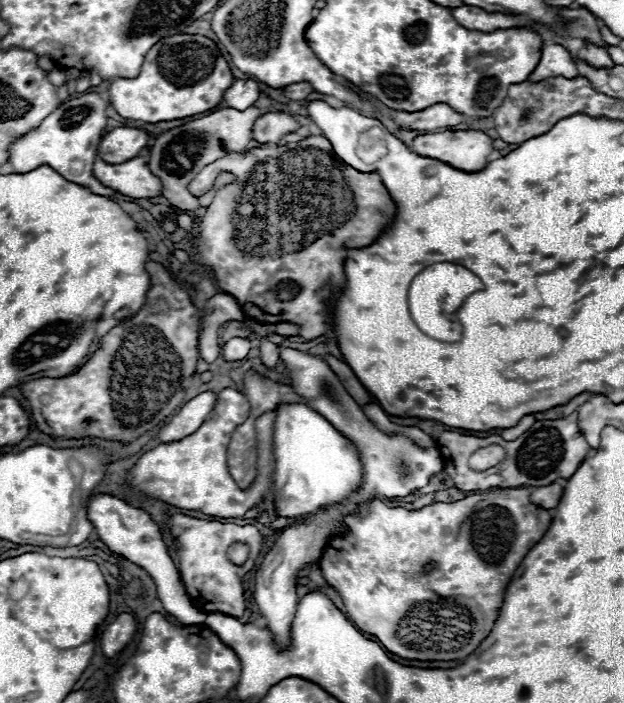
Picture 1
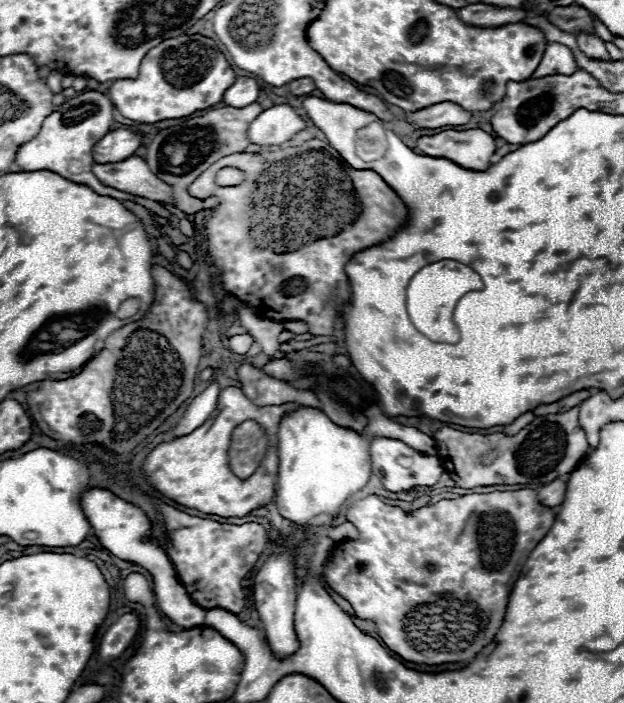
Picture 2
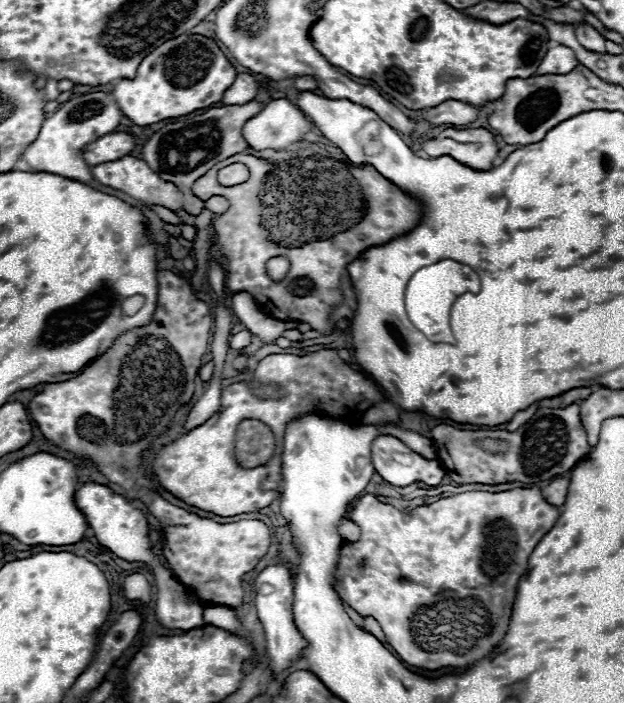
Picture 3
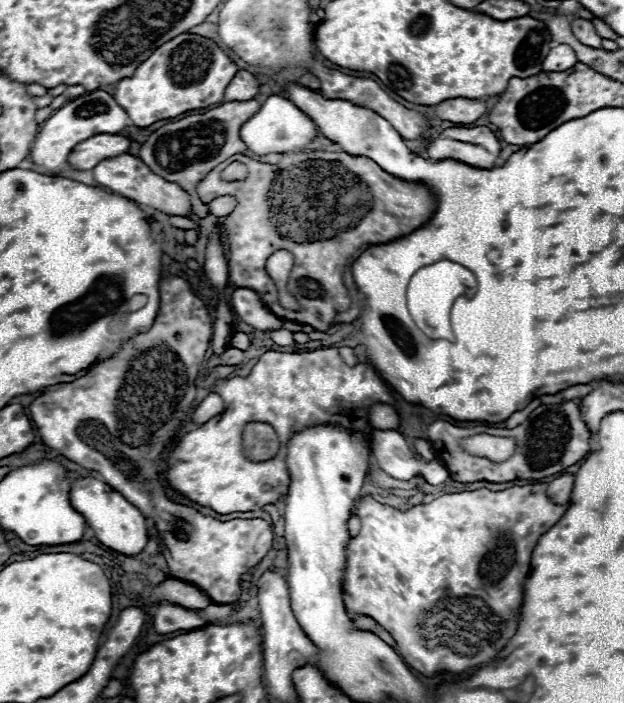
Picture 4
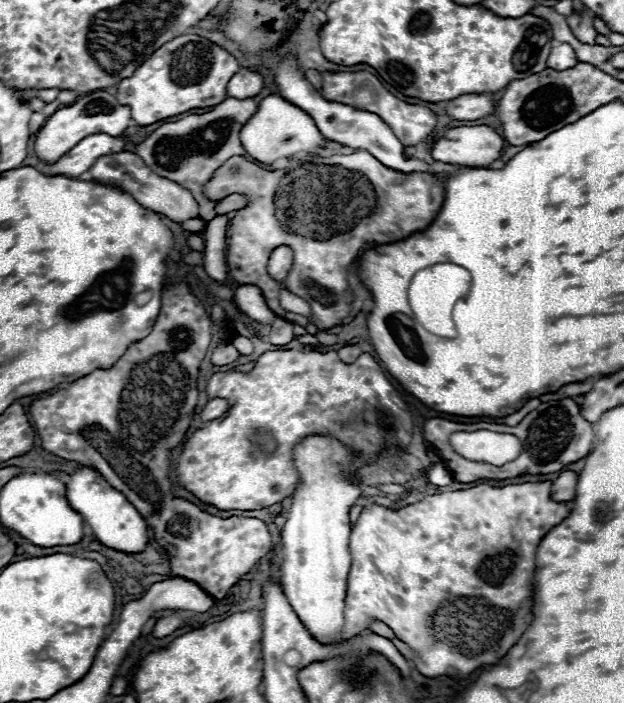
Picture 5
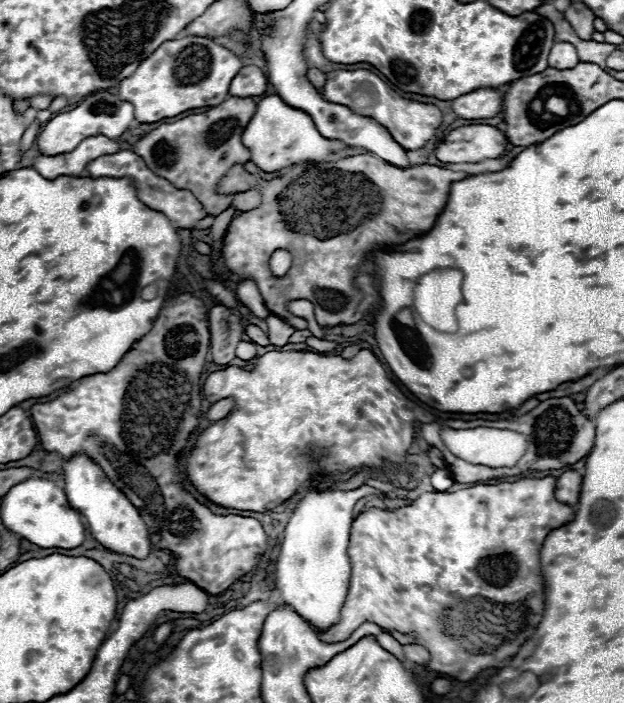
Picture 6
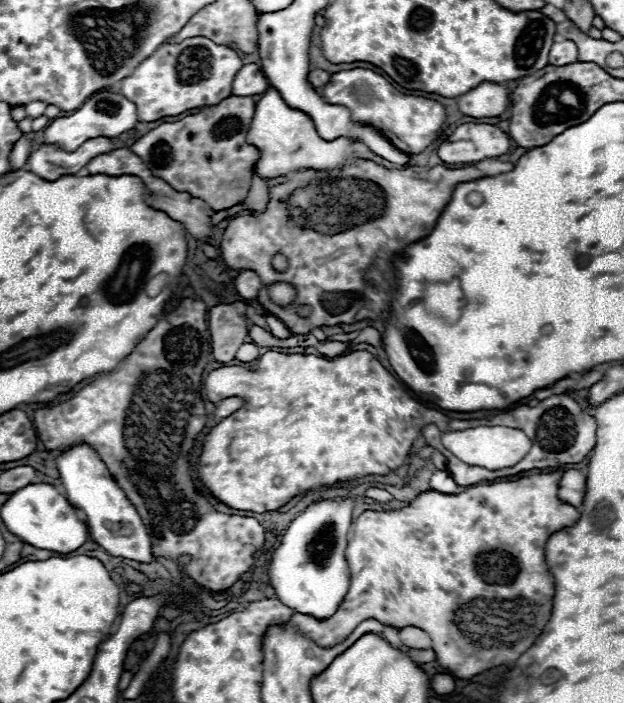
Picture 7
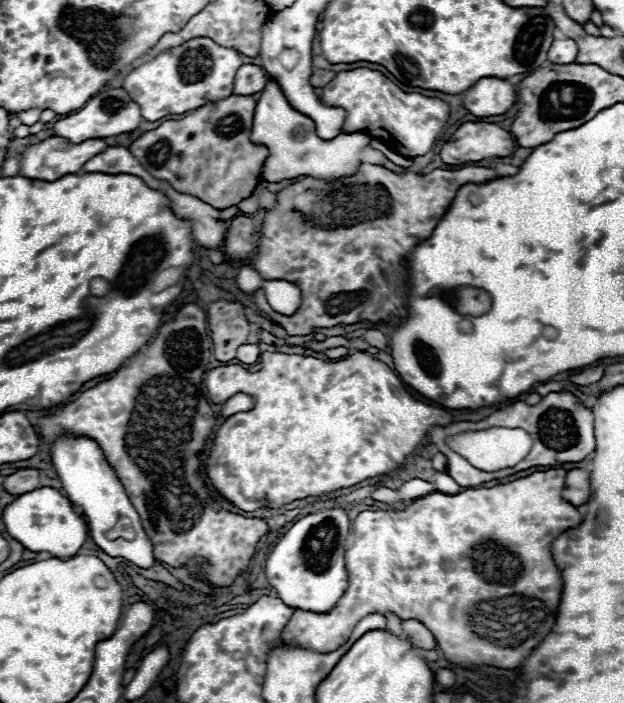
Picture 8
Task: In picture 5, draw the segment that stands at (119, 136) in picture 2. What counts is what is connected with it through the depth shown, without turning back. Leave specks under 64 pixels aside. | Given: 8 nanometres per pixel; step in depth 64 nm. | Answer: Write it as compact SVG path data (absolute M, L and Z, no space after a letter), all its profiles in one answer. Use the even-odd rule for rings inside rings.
M92 134L80 140L66 156L62 156L56 164L50 164L44 168L46 174L56 176L56 174L68 174L68 176L80 176L82 172L90 170L92 164L100 156L108 154L118 154L124 152L126 142L122 138L114 138L108 134Z

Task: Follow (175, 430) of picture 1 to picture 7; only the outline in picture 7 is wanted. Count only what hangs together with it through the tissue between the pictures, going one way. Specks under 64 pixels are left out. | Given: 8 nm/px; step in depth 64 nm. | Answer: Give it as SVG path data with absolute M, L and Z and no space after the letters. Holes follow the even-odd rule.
M232 396L232 398L226 398L226 400L220 400L216 404L216 410L214 410L214 418L224 418L224 416L230 416L234 410L238 410L242 406L242 400Z

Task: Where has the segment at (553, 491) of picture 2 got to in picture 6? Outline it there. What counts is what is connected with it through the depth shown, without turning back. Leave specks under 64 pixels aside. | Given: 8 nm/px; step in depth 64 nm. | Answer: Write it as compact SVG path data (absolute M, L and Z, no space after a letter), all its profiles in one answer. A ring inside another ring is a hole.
M574 470L564 472L556 480L556 492L554 492L556 500L574 506L578 502L578 496L580 496L580 484L582 484L582 476L578 472L574 472Z

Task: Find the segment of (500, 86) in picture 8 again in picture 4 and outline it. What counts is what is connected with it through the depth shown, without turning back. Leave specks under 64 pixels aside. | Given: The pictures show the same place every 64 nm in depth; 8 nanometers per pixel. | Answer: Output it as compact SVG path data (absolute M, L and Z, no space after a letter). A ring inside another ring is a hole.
M452 98L434 106L436 118L456 124L476 122L484 112L486 112L486 104L482 100L468 100L468 98Z

